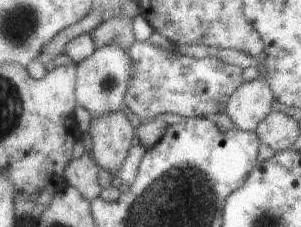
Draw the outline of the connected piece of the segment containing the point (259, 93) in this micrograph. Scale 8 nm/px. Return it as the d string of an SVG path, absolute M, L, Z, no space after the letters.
M258 77L244 81L229 96L226 114L240 131L255 131L260 122L273 111L273 92L267 80Z

